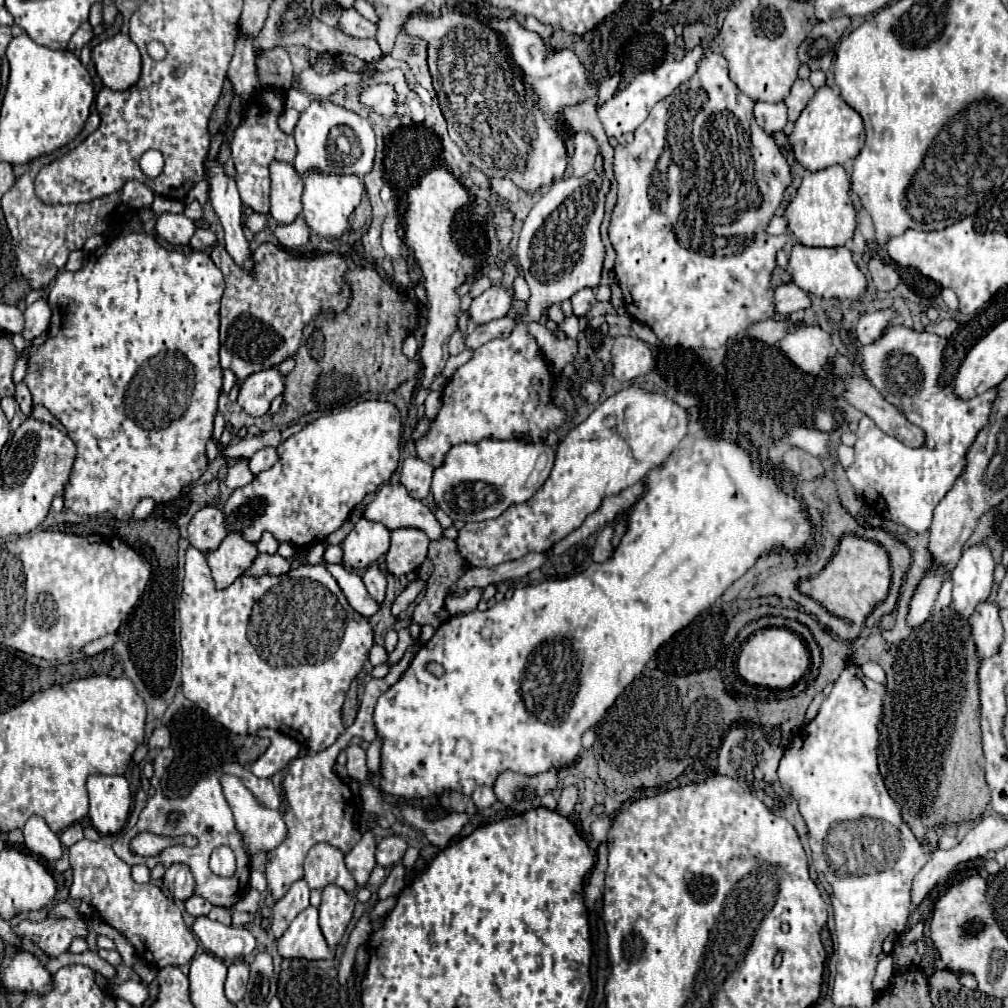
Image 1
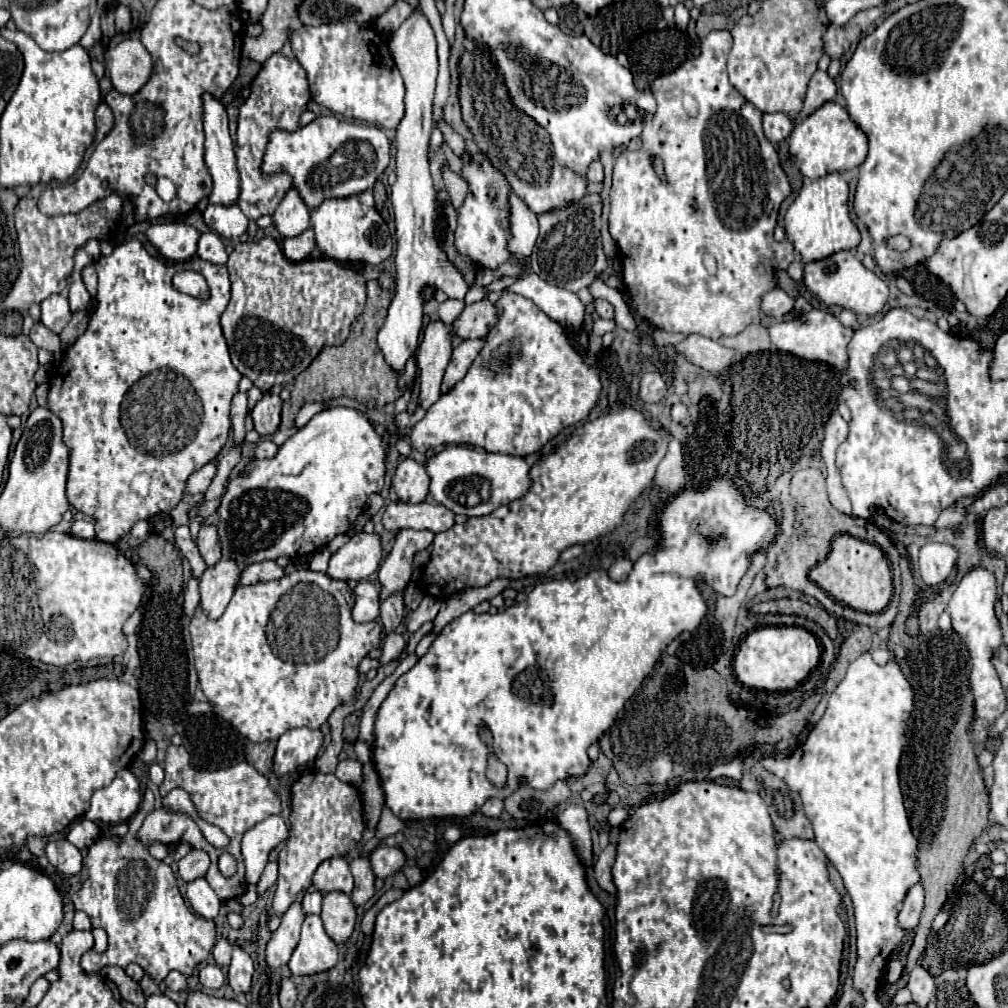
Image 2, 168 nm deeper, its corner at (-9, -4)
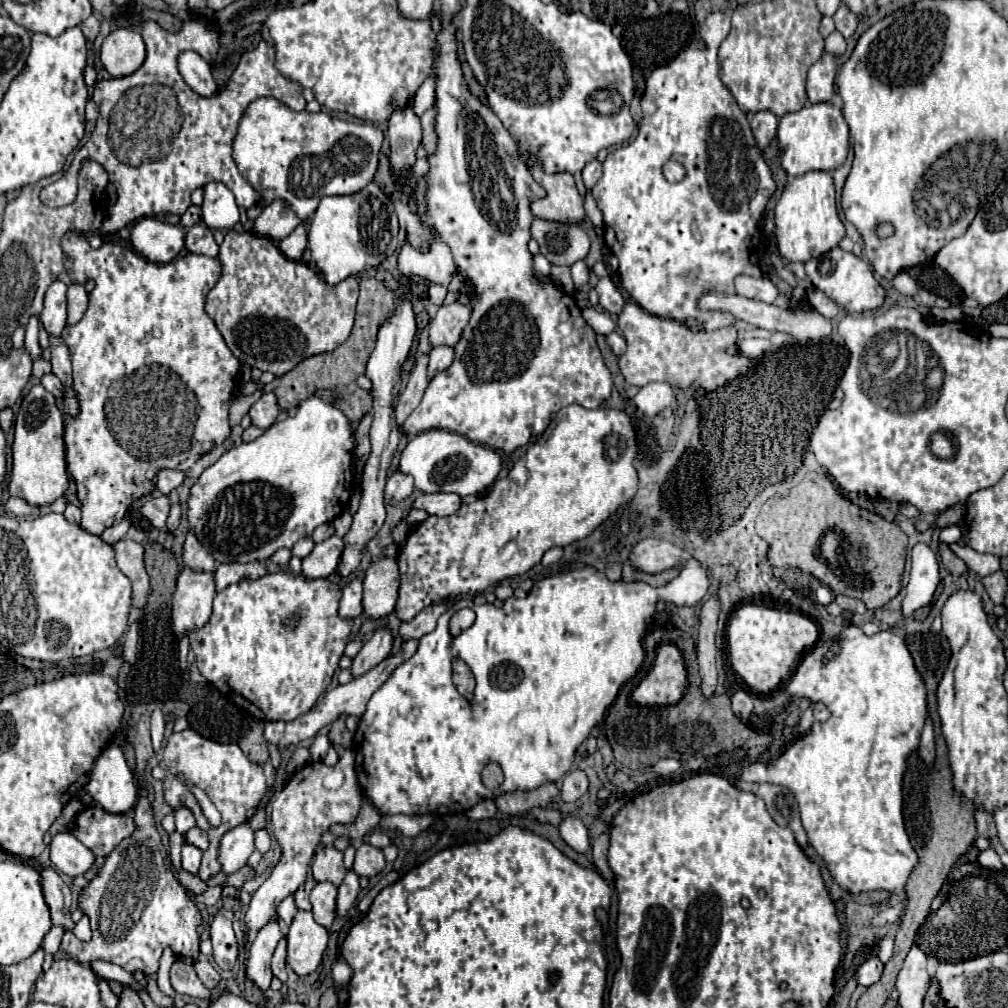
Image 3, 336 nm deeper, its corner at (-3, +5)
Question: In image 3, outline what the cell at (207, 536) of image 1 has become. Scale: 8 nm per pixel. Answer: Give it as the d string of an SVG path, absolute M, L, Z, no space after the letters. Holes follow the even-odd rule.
M188 532L184 542L184 564L196 572L214 572L216 568L214 558L200 546L192 532Z

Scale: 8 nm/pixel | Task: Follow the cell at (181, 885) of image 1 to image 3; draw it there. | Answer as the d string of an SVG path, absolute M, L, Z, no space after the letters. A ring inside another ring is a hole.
M194 826L194 828L188 830L188 834L186 834L186 842L192 842L192 844L198 846L200 850L206 850L206 848L208 848L208 834L206 834L202 828Z

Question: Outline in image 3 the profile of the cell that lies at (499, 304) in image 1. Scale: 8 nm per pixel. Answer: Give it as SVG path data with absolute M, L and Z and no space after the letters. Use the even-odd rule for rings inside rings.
M454 302L450 306L440 306L436 316L430 322L430 344L436 346L454 346L460 340L460 334L470 318L470 306Z

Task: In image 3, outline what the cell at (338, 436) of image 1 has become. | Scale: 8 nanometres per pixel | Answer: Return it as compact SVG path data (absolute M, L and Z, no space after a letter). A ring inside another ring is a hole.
M314 396L302 402L296 414L272 424L252 442L224 452L218 462L206 468L190 488L186 518L210 556L218 564L264 562L280 548L292 548L300 538L312 536L314 528L332 522L350 500L350 482L354 480L350 462L356 448L350 420L330 402Z

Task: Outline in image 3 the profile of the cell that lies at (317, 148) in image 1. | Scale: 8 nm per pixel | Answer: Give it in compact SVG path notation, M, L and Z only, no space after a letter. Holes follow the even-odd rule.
M256 98L240 118L232 156L240 174L260 192L262 202L282 200L300 220L308 220L320 198L356 194L378 168L382 130L366 122L348 122L328 112L294 112L276 98Z

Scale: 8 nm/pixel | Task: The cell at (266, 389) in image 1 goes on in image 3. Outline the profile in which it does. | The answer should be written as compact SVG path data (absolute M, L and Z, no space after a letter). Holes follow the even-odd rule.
M272 392L262 394L260 400L250 408L252 424L258 426L258 428L262 428L262 430L266 430L268 426L272 426L278 414L280 414L280 408L278 408L276 396Z

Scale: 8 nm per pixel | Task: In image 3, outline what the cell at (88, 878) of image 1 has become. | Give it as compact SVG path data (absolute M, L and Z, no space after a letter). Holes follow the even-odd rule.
M142 788L142 798L138 800L134 808L134 820L136 820L136 832L126 838L116 850L106 858L102 870L96 874L96 878L82 888L80 892L80 910L90 918L90 928L92 928L92 940L90 942L81 942L71 931L65 931L62 937L60 950L74 960L78 960L84 966L90 966L94 960L106 960L112 964L122 966L126 972L144 972L146 976L158 970L158 960L162 956L162 950L170 946L178 958L190 956L198 958L198 924L202 922L202 912L198 910L196 902L190 898L190 890L182 886L174 872L172 864L168 858L168 850L160 842L160 834L156 830L156 822L152 818L148 798L146 798L146 788Z

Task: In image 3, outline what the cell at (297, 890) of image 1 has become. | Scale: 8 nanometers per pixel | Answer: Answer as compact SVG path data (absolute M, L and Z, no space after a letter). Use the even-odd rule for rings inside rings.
M268 922L252 942L248 950L248 962L246 962L246 978L252 980L262 992L270 988L272 972L270 972L270 958L276 950L276 942L280 940L282 928L278 922Z

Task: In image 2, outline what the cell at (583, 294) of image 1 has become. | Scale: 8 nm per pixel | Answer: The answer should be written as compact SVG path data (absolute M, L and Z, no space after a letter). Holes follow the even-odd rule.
M594 299L594 311L602 319L612 319L614 317L614 307L608 301L604 301L604 299Z

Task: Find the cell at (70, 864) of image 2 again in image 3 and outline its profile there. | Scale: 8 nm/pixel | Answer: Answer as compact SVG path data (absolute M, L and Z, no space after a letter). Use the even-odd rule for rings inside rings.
M60 832L52 838L50 860L54 868L76 878L86 874L94 866L96 856L82 842L78 842L70 832Z

